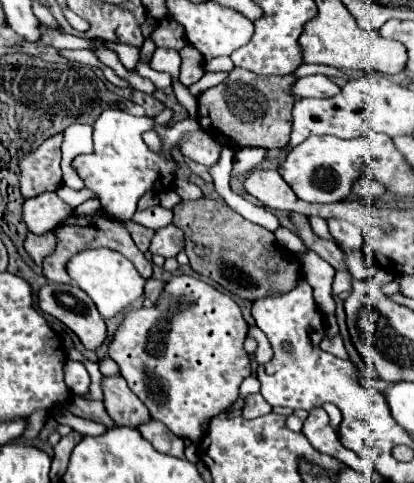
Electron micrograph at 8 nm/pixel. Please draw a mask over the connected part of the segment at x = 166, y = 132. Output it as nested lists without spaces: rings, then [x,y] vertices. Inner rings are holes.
[[[106,109],[94,123],[96,153],[92,153],[90,157],[80,157],[80,159],[76,159],[76,163],[72,163],[72,165],[76,165],[76,171],[84,179],[86,187],[92,189],[100,197],[102,209],[120,221],[132,219],[138,199],[146,191],[150,191],[158,179],[162,179],[162,183],[166,183],[166,189],[168,189],[172,185],[172,179],[176,177],[176,169],[178,169],[176,161],[164,159],[162,155],[152,153],[144,145],[142,133],[148,129],[158,131],[158,135],[164,143],[164,153],[170,155],[170,149],[178,147],[180,137],[188,131],[200,129],[200,125],[194,119],[184,119],[172,127],[164,127],[164,125],[158,127],[154,123],[154,119],[150,119],[150,117],[134,117],[120,109]]]

